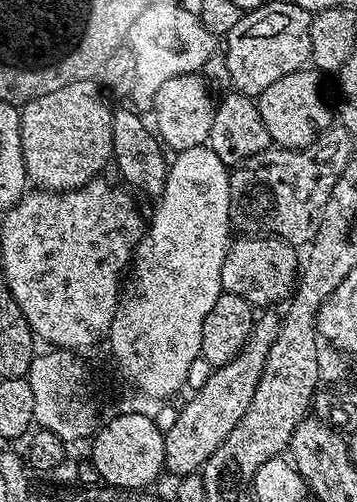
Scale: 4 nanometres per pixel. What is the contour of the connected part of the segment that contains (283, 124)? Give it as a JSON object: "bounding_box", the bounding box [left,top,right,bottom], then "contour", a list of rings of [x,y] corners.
{"bounding_box":[257,66,333,148],"contour":[[[304,66],[293,74],[285,74],[285,78],[277,78],[273,86],[266,88],[257,97],[261,122],[265,122],[265,130],[269,130],[272,145],[280,148],[308,148],[322,132],[332,127],[333,112],[327,109],[323,101],[319,79],[321,76],[318,71]]]}

